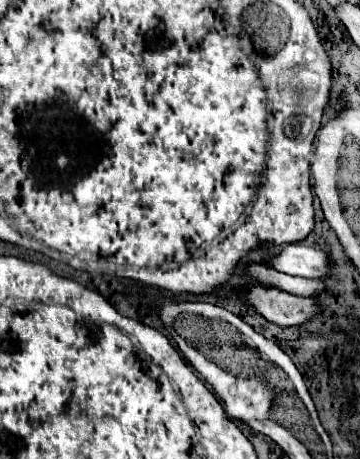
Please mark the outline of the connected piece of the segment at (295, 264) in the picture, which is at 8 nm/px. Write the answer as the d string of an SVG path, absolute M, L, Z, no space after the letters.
M303 243L287 245L279 255L267 257L265 263L281 273L309 279L317 279L327 273L327 255Z

